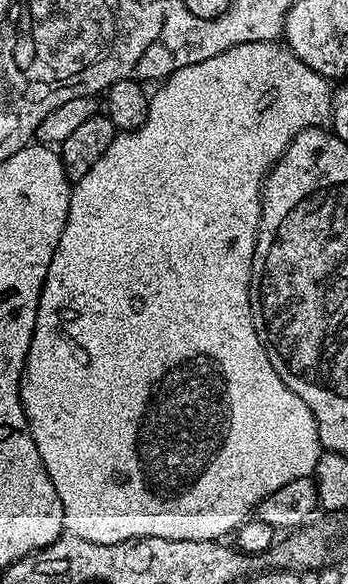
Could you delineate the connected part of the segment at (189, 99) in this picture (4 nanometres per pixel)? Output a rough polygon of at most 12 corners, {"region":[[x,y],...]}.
{"region":[[167,76],[73,181],[20,398],[65,531],[222,540],[314,475],[254,329],[332,88]]}

